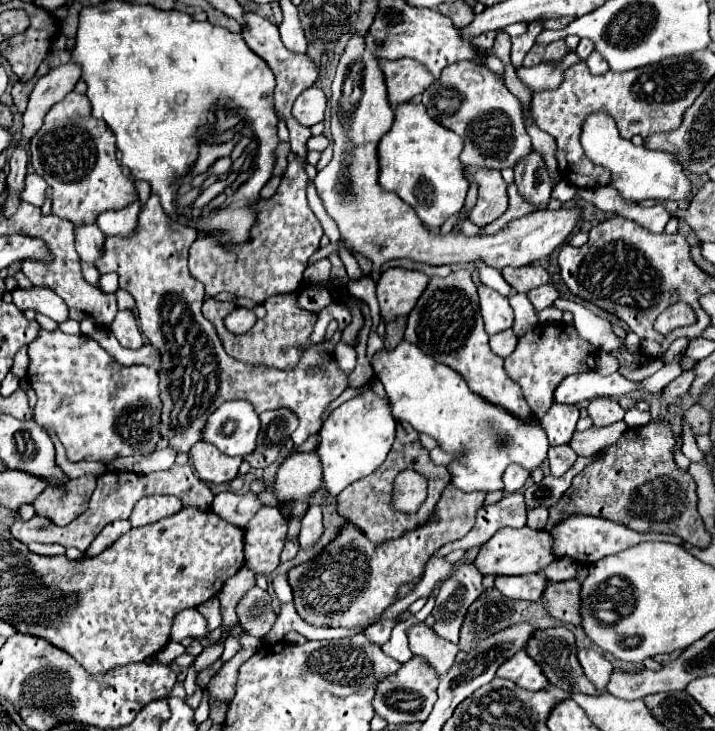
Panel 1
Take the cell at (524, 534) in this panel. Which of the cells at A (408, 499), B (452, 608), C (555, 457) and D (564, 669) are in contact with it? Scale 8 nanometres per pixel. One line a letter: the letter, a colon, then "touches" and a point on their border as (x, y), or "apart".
A: apart
B: touches (476, 569)
C: apart
D: apart

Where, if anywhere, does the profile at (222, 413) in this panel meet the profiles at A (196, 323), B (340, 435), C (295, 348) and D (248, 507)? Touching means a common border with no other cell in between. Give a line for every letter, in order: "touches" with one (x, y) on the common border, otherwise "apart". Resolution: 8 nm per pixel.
A: touches (221, 404)
B: apart
C: apart
D: apart

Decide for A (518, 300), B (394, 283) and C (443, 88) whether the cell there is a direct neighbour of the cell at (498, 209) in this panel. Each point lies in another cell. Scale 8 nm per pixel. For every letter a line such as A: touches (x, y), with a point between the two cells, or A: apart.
A: apart
B: apart
C: touches (485, 167)

